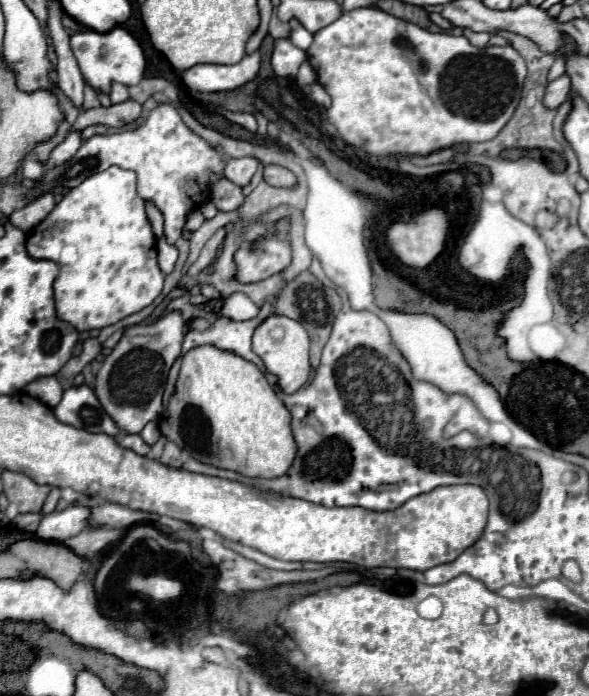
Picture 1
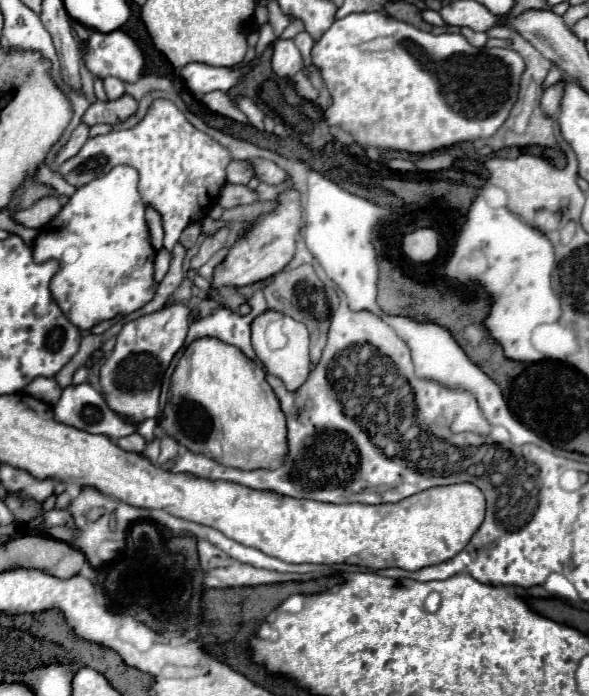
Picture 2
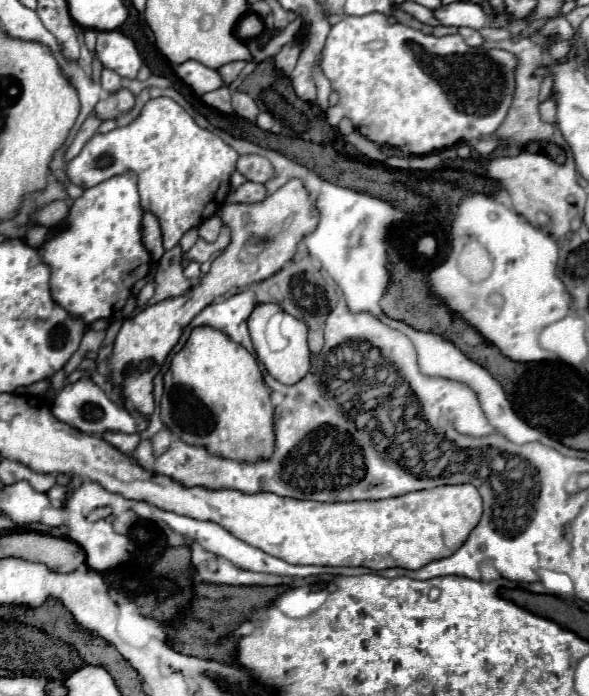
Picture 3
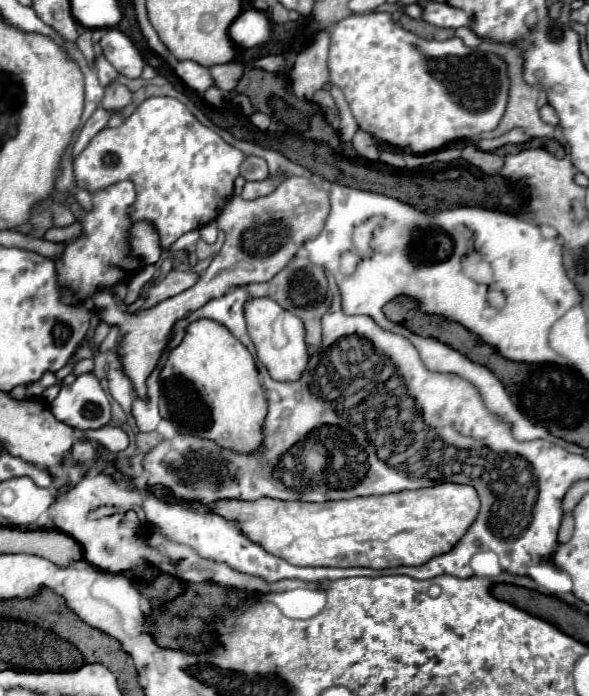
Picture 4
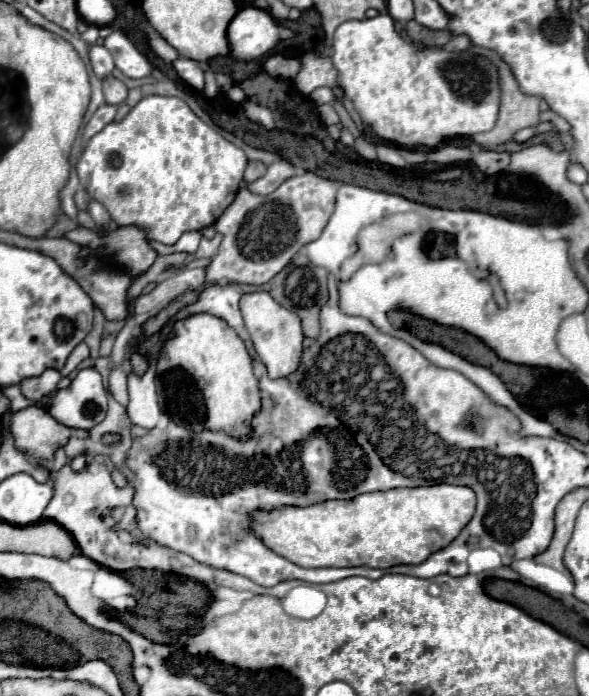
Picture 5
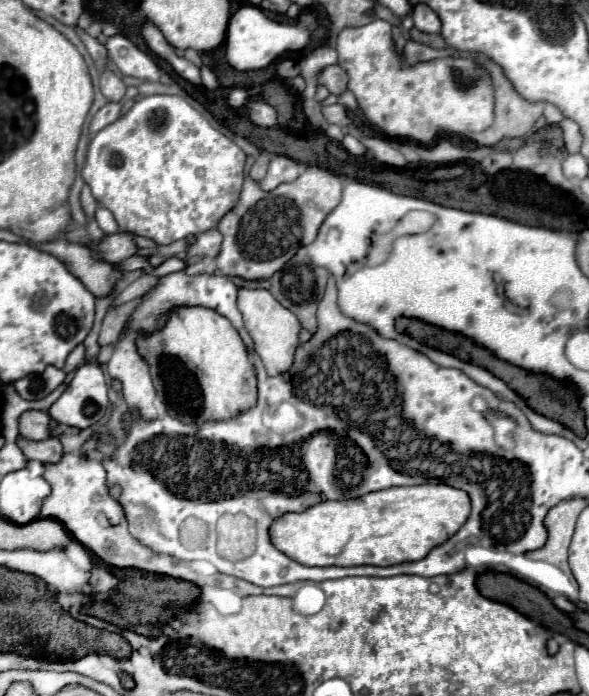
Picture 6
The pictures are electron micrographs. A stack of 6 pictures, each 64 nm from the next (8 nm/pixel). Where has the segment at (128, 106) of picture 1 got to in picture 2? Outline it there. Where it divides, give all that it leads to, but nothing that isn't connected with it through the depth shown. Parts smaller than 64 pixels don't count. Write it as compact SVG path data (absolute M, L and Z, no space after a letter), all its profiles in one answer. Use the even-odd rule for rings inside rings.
M122 96L120 100L112 102L96 102L92 104L84 116L82 116L82 124L88 124L88 126L94 126L94 124L118 124L118 122L124 122L126 118L130 118L132 114L136 114L138 110L138 102L132 98L132 96Z

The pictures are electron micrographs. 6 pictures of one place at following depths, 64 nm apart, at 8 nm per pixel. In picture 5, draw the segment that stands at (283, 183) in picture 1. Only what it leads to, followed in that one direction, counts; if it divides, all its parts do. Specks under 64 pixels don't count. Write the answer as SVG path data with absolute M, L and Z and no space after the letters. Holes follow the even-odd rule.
M250 160L248 166L246 166L246 172L244 172L244 180L246 182L254 182L258 178L262 178L266 174L266 164L264 162L258 162L258 160Z

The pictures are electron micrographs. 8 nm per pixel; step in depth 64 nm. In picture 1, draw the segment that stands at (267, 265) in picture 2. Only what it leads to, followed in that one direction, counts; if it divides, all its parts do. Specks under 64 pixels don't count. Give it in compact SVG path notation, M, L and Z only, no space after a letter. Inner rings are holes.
M278 224L276 236L266 238L262 242L254 242L250 250L240 248L234 254L234 260L240 282L258 282L282 272L292 260L284 224Z

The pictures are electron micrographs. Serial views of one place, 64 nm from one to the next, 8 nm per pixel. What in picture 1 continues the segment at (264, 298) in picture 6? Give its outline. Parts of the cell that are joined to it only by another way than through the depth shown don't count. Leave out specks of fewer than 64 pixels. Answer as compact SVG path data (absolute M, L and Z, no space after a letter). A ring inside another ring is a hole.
M272 314L268 316L254 332L254 338L252 338L252 350L262 358L266 370L274 376L278 376L280 380L280 388L286 392L286 394L292 394L296 390L300 390L306 380L308 380L308 374L310 374L310 362L308 362L308 346L310 346L310 340L308 340L308 334L306 330L302 328L300 322L296 320L290 320L286 316L278 316L278 314Z

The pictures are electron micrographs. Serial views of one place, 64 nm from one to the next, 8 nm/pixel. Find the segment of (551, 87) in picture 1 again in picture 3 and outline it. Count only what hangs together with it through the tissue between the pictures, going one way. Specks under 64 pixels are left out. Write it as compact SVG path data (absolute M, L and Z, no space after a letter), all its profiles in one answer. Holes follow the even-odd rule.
M548 96L542 104L540 104L540 116L544 122L556 122L556 102L552 96Z

